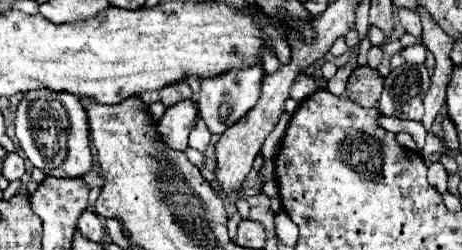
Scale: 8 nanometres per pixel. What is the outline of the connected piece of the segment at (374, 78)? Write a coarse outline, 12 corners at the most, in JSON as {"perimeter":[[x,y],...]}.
{"perimeter":[[369,66],[357,68],[347,82],[347,98],[373,108],[383,78]]}

